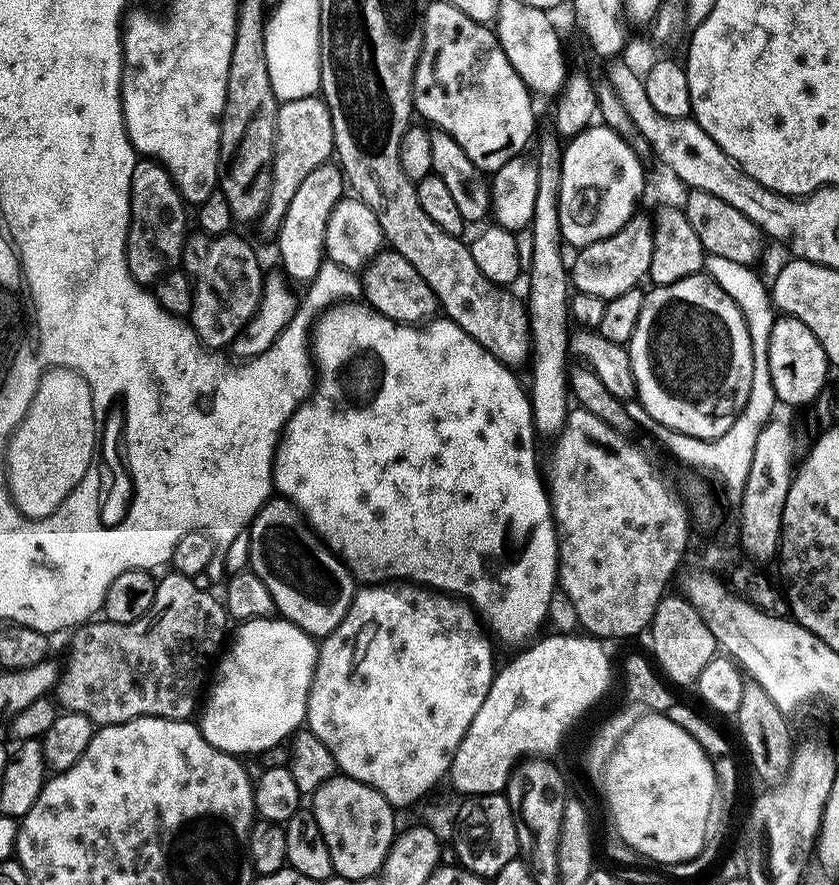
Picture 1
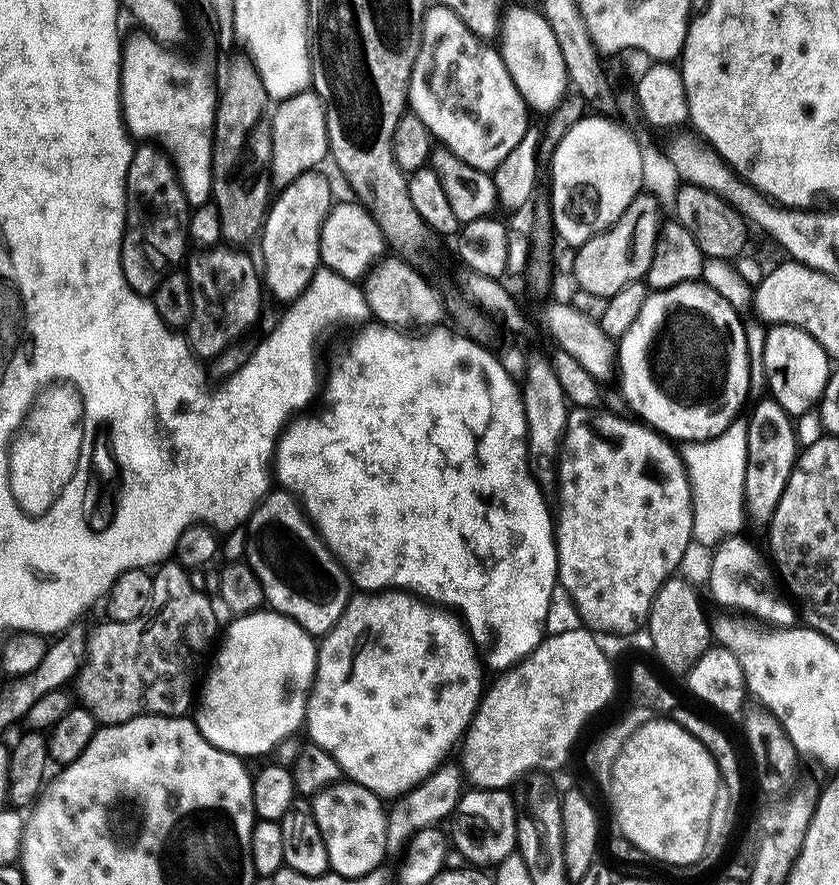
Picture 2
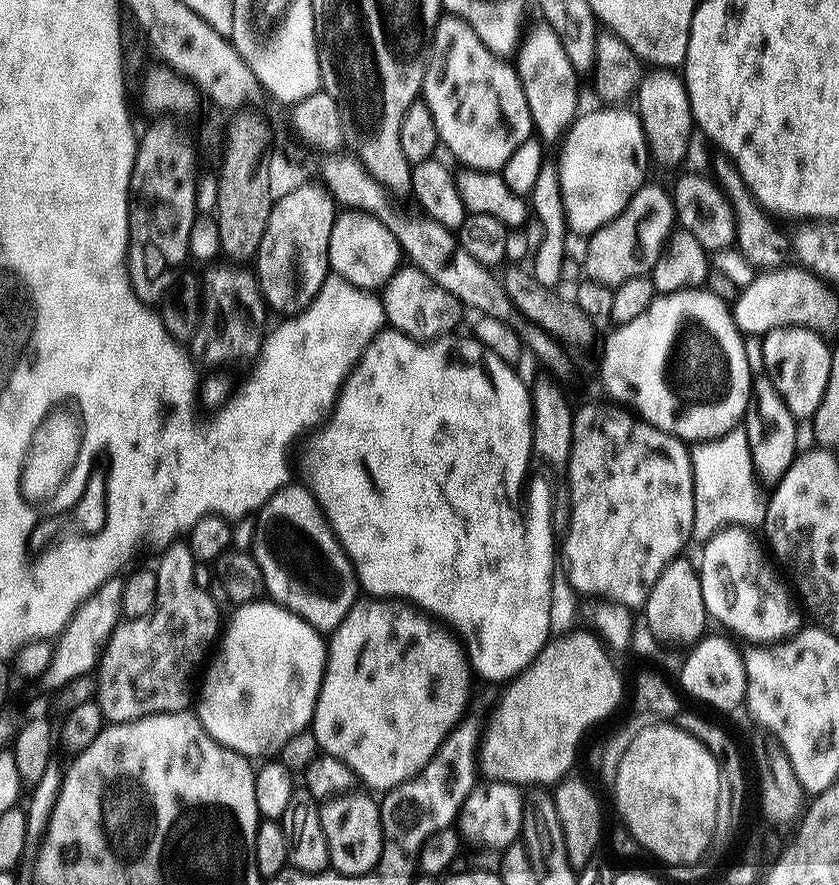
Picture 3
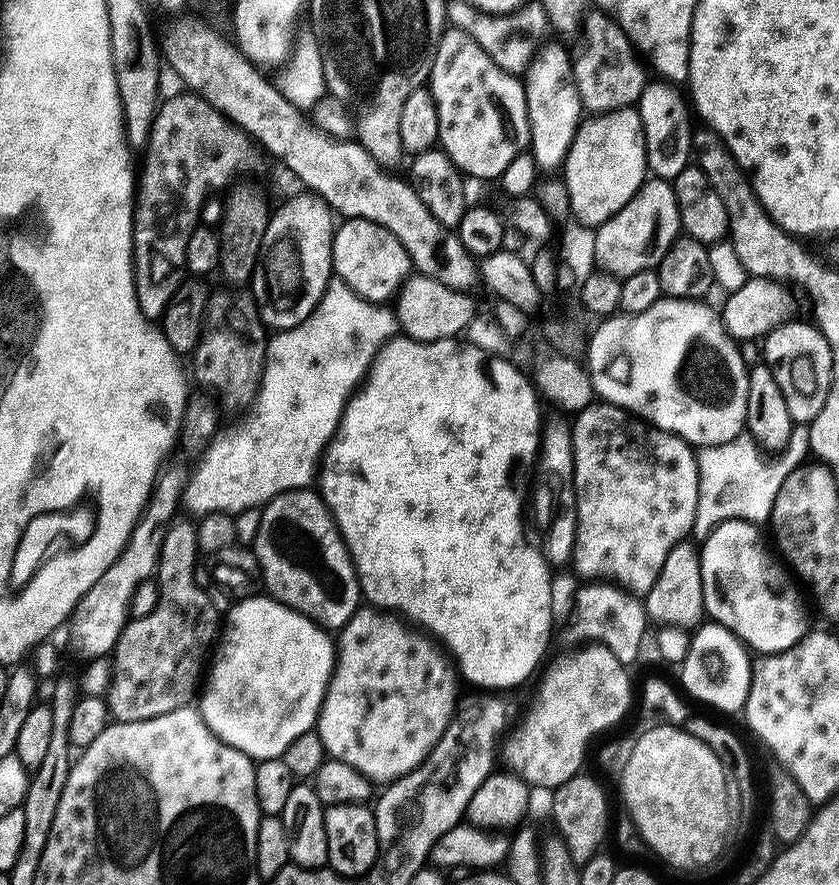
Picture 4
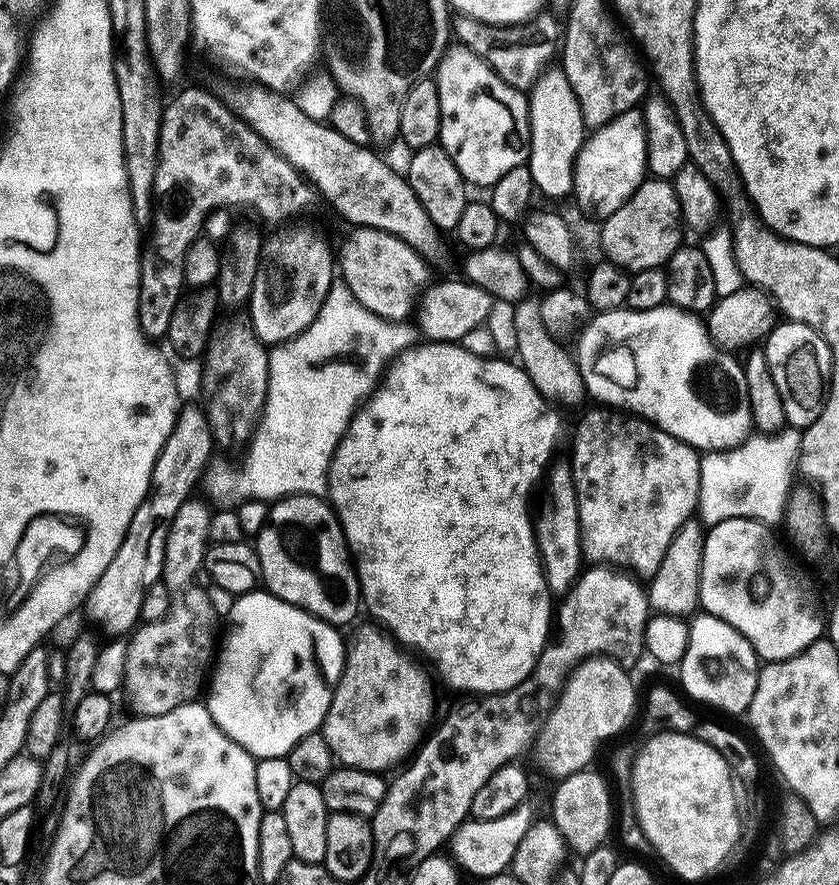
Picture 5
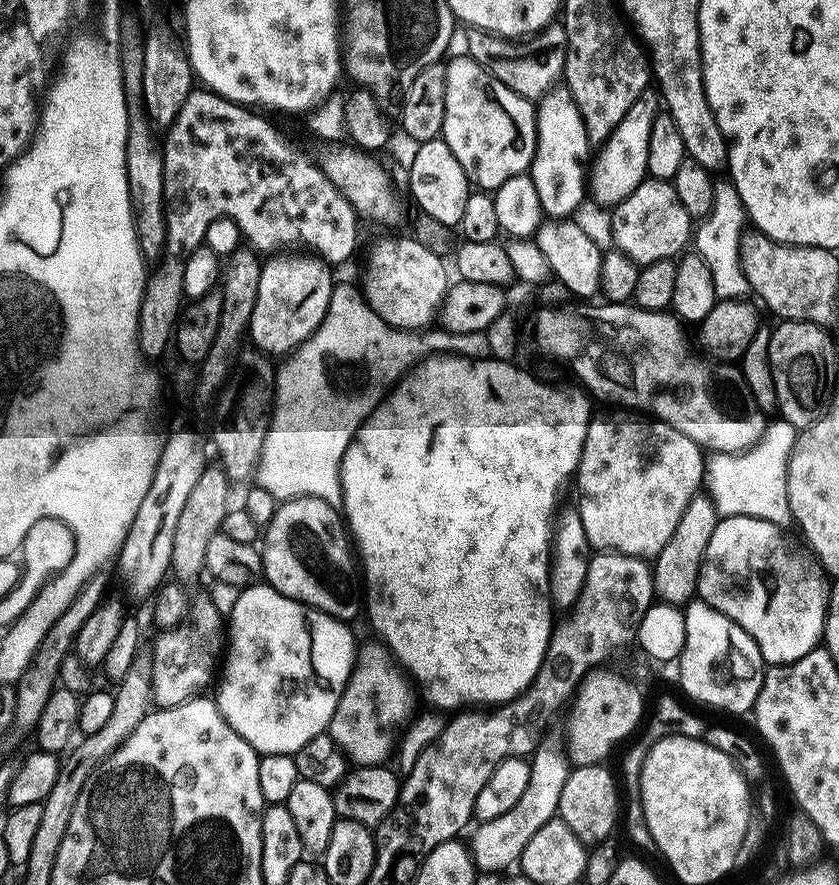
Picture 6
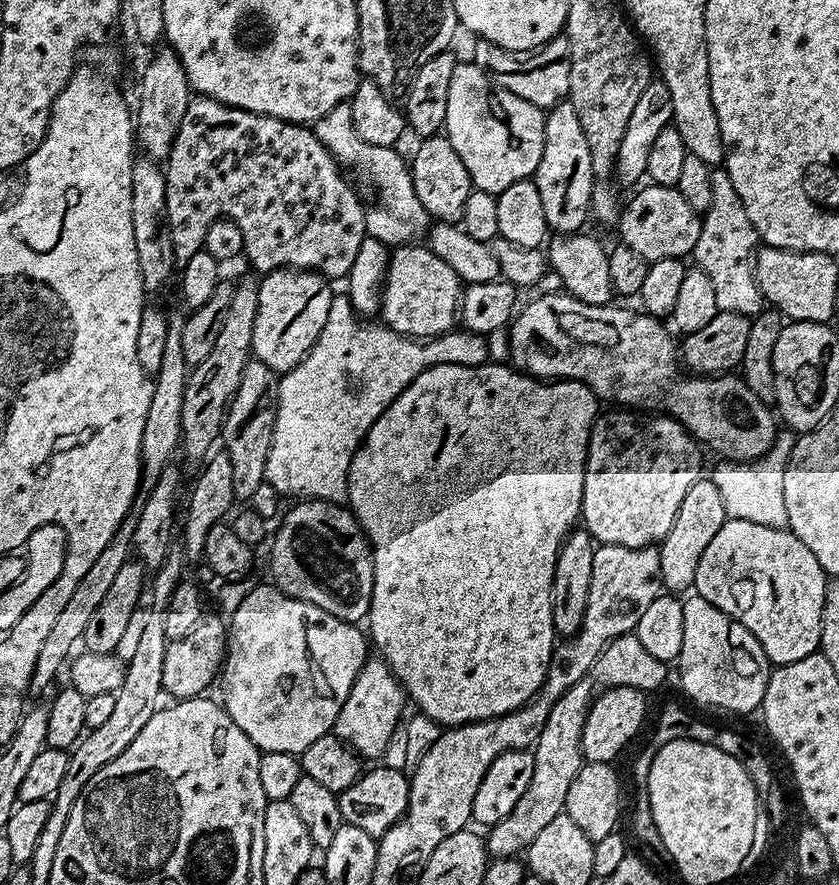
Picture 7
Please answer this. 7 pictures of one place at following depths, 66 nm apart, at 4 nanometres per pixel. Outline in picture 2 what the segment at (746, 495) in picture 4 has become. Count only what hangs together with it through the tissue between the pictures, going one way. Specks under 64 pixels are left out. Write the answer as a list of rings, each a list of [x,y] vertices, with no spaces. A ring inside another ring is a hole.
[[[737,418],[722,434],[712,440],[693,440],[679,449],[680,459],[688,471],[688,482],[692,485],[692,539],[698,545],[715,549],[723,540],[743,533],[746,525],[746,505],[744,502],[744,483],[746,482],[746,466],[748,465],[748,427],[749,421]]]

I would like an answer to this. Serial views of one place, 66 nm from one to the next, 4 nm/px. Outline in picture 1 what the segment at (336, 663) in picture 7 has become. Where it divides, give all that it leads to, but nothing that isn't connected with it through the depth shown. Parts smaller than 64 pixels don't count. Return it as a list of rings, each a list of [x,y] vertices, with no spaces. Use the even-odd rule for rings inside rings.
[[[283,618],[245,620],[237,628],[240,629],[237,630],[236,637],[233,640],[231,637],[215,665],[214,679],[207,689],[198,716],[198,727],[206,742],[210,742],[210,746],[218,750],[233,754],[259,754],[273,748],[275,744],[284,744],[305,723],[308,691],[312,685],[312,672],[316,668],[318,644],[298,625]]]

